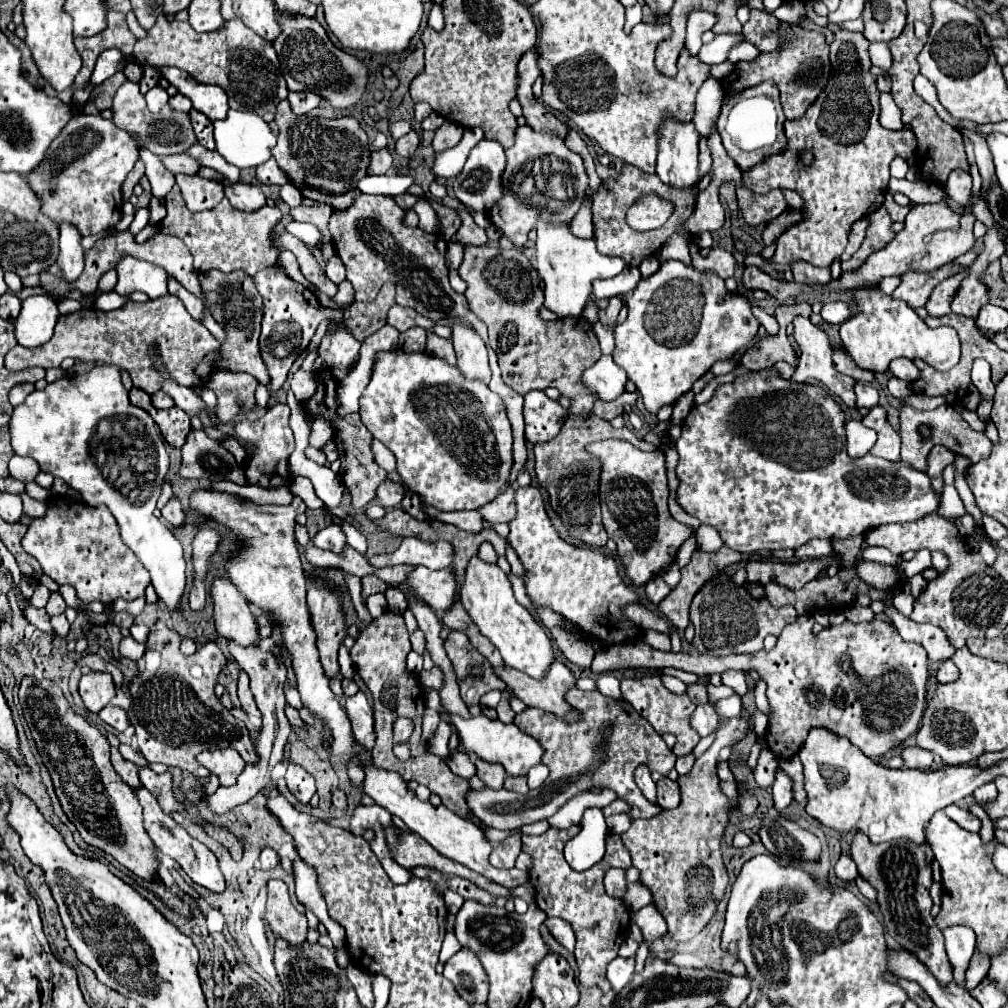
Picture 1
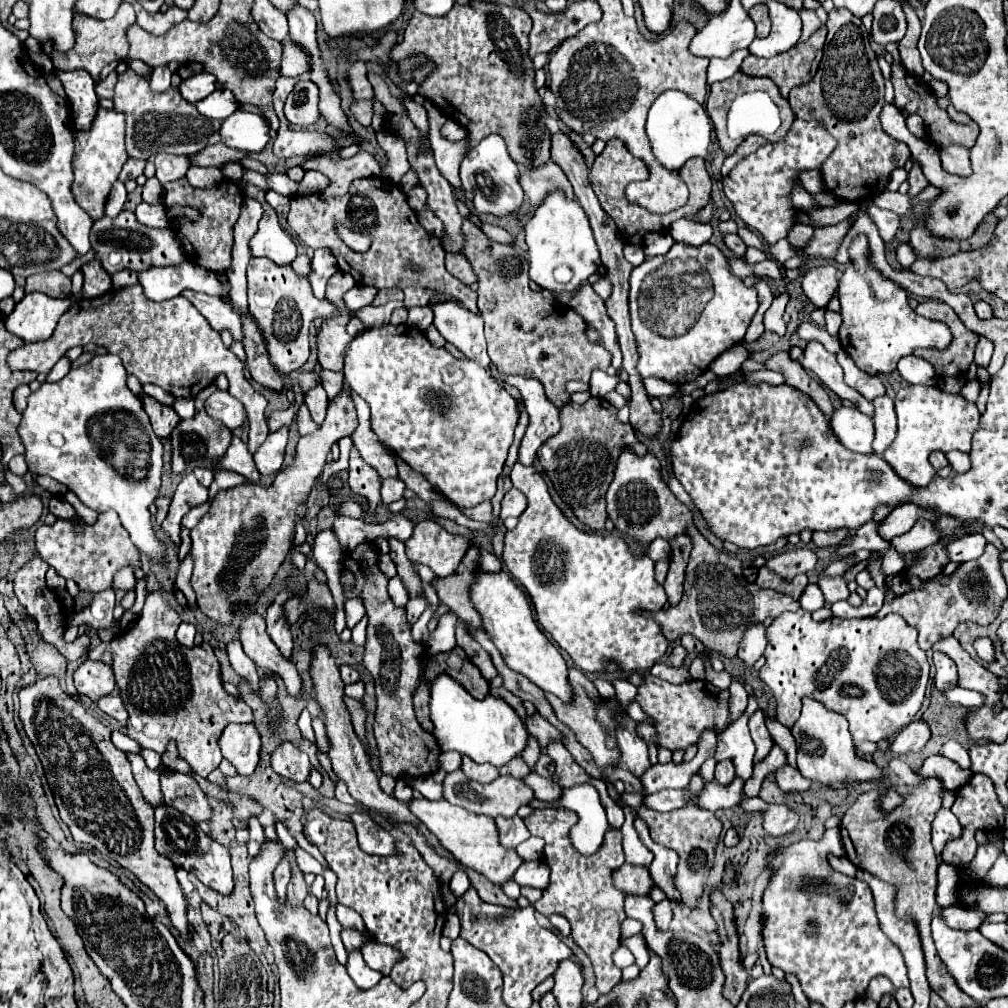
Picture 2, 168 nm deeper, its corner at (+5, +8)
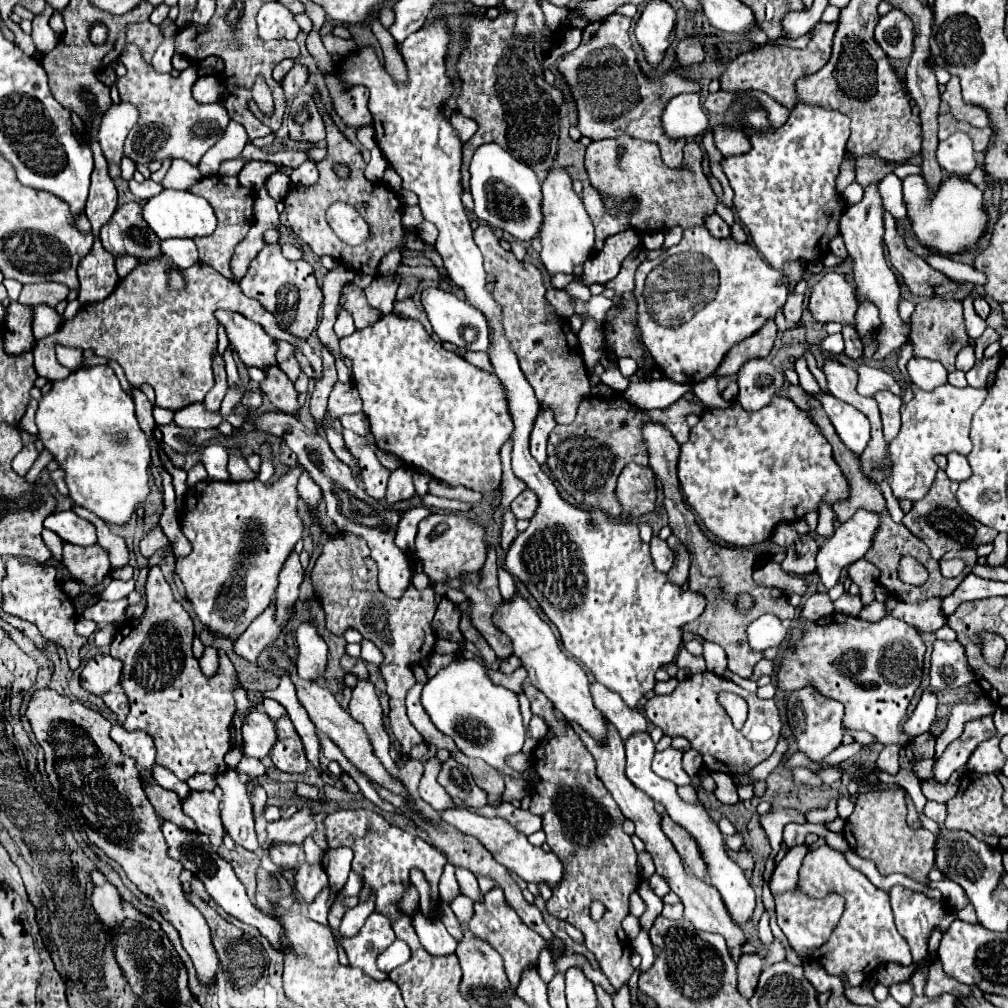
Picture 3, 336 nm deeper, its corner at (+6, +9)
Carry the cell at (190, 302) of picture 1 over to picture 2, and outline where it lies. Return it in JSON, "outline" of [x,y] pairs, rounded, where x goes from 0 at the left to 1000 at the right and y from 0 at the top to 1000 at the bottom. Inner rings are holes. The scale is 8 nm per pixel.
{"outline":[[[184,287],[184,291],[180,291],[180,295],[188,297],[195,309],[207,318],[207,322],[215,328],[219,326],[227,326],[231,330],[231,336],[237,336],[239,338],[239,316],[237,316],[237,311],[223,303],[217,295],[209,295],[209,293],[203,293],[203,291],[195,291],[195,289],[188,289]]]}

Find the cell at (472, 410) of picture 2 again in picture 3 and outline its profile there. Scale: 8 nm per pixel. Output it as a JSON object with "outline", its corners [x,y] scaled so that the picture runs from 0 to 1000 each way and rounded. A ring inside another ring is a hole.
{"outline":[[[393,312],[379,313],[373,321],[337,335],[337,349],[349,357],[349,381],[357,391],[359,409],[365,413],[371,438],[379,448],[389,448],[405,462],[419,464],[446,482],[458,480],[478,490],[496,482],[496,444],[506,435],[510,421],[492,371],[470,365],[458,353],[431,339],[415,317]]]}

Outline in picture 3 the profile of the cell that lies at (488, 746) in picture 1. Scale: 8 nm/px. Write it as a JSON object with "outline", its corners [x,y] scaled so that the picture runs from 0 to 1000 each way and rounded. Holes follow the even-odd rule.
{"outline":[[[462,653],[462,655],[450,655],[442,663],[438,663],[431,673],[427,673],[419,685],[419,700],[431,720],[446,730],[452,740],[466,752],[476,752],[482,758],[490,760],[496,768],[502,768],[504,762],[500,758],[500,752],[506,748],[512,748],[518,744],[520,732],[522,732],[522,722],[518,718],[518,708],[516,708],[516,698],[514,690],[500,681],[492,681],[484,669],[482,663],[472,655],[472,653]]]}

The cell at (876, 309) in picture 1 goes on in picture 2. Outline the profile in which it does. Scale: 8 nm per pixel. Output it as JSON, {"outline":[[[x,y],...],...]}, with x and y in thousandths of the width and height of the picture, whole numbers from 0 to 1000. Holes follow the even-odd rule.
{"outline":[[[856,233],[844,241],[842,253],[844,263],[834,273],[830,287],[836,314],[832,338],[834,344],[842,350],[842,354],[848,358],[848,362],[852,362],[852,366],[858,366],[858,370],[862,372],[884,370],[888,368],[890,358],[898,352],[904,352],[910,344],[938,346],[938,342],[941,342],[941,324],[936,318],[922,318],[910,313],[902,305],[898,287],[874,275],[872,269],[860,259],[862,247],[860,237]]]}

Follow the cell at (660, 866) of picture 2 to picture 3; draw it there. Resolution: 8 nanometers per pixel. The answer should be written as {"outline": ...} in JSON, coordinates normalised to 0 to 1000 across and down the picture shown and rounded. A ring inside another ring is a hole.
{"outline":[[[603,716],[603,734],[601,738],[591,738],[591,734],[587,730],[583,730],[583,726],[577,726],[575,720],[567,718],[569,724],[573,726],[573,730],[577,732],[579,740],[583,742],[583,746],[589,750],[591,754],[591,768],[593,772],[599,776],[599,780],[603,782],[603,786],[607,788],[607,792],[613,796],[617,808],[621,812],[625,812],[629,817],[631,817],[631,829],[641,837],[641,843],[645,845],[649,857],[651,857],[651,865],[665,877],[667,885],[671,885],[679,897],[679,911],[683,915],[687,915],[692,923],[698,923],[698,925],[708,925],[708,927],[714,927],[720,931],[722,935],[722,942],[724,942],[724,948],[728,954],[734,952],[736,948],[736,938],[740,937],[740,929],[738,925],[734,923],[734,919],[730,919],[726,915],[726,911],[722,909],[722,903],[718,901],[718,895],[714,893],[714,887],[710,885],[710,881],[706,881],[704,877],[696,875],[694,871],[683,867],[677,859],[677,853],[675,853],[675,847],[671,845],[669,837],[663,833],[663,829],[657,825],[655,821],[655,806],[651,804],[651,798],[645,790],[641,790],[639,786],[635,786],[635,782],[631,782],[623,772],[621,772],[621,766],[619,766],[619,760],[621,760],[621,750],[619,750],[619,736],[615,732],[615,728],[611,726],[611,722]]]}

